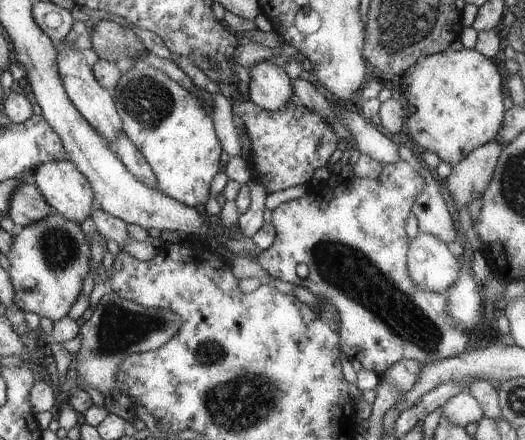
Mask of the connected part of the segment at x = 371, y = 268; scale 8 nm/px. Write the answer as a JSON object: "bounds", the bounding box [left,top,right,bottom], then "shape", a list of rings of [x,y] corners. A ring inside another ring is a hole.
{"bounds":[257,159,473,375],"shape":[[[400,159],[396,163],[384,166],[380,177],[375,180],[354,176],[350,180],[342,180],[335,189],[331,189],[326,182],[311,186],[304,197],[281,203],[272,210],[271,222],[274,225],[276,237],[274,243],[268,249],[259,251],[257,255],[257,262],[268,271],[271,277],[303,287],[311,294],[314,294],[316,298],[323,298],[331,302],[339,311],[340,345],[343,345],[344,355],[347,355],[351,360],[357,359],[365,370],[375,371],[378,375],[382,375],[391,365],[394,365],[401,359],[416,360],[422,365],[431,364],[444,358],[456,357],[471,348],[473,344],[470,335],[452,319],[451,313],[448,311],[446,295],[429,292],[416,286],[411,280],[408,269],[406,269],[406,253],[409,253],[408,237],[406,237],[406,219],[408,219],[408,213],[412,209],[415,197],[424,189],[424,186],[424,178],[417,170]],[[298,265],[306,265],[308,267],[309,273],[306,278],[300,278],[296,274]]]}

